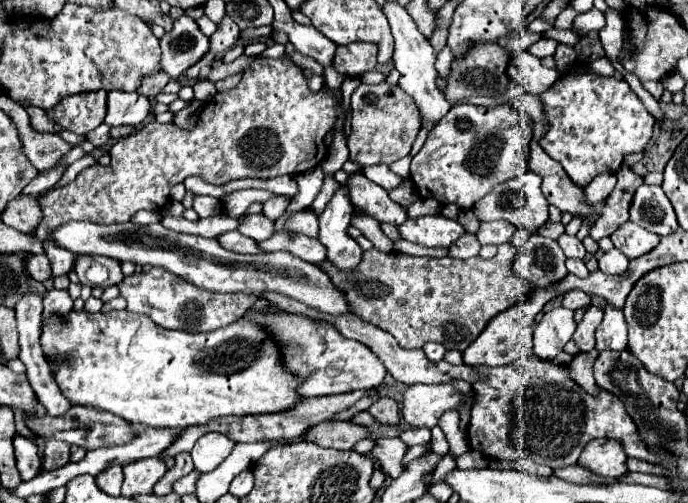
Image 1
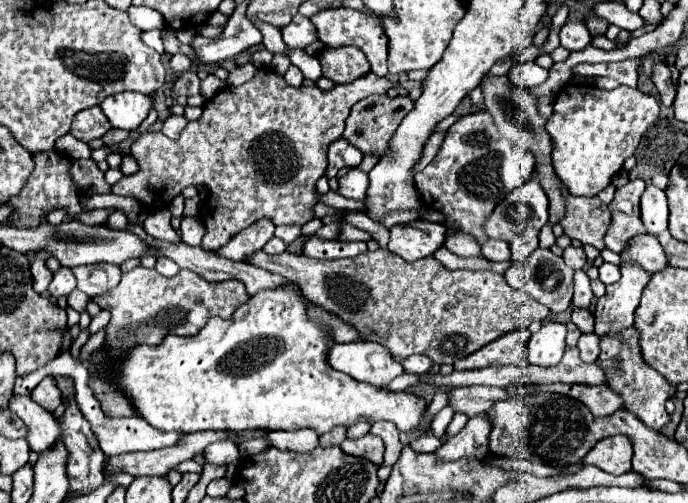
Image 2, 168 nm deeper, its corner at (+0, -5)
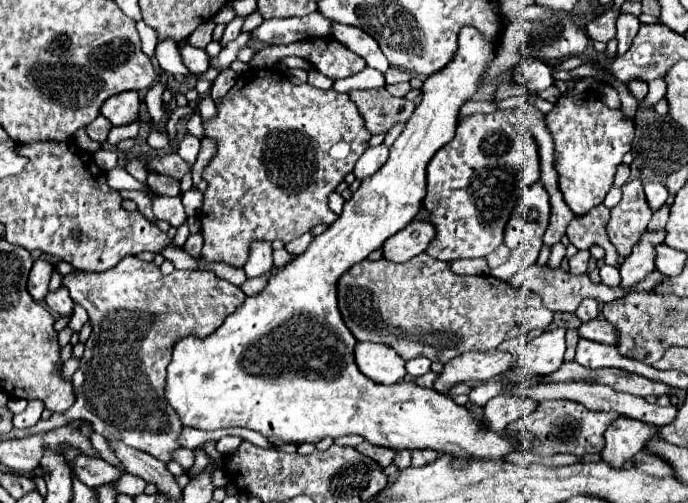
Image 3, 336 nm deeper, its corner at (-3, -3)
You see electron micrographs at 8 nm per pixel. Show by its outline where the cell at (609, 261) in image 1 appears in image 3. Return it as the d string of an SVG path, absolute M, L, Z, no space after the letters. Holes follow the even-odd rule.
M605 264L605 266L599 270L599 274L601 274L601 282L603 282L603 284L607 284L607 286L619 286L619 270L617 270L617 268Z

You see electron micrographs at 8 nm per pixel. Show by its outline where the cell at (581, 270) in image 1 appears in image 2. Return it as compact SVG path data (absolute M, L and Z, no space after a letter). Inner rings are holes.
M576 270L574 274L574 304L576 308L588 308L590 300L594 298L592 288L590 288L590 278L586 276L584 270Z

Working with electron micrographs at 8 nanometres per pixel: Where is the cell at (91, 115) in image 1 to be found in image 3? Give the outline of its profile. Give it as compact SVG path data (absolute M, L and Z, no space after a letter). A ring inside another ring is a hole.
M97 116L89 126L87 126L87 134L95 140L95 142L105 142L107 134L111 130L111 122L103 116Z

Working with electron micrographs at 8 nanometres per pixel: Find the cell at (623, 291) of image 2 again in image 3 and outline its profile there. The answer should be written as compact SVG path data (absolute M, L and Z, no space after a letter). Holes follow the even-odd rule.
M665 230L643 232L643 238L635 244L635 250L621 264L621 286L633 286L655 270L655 246L663 244Z

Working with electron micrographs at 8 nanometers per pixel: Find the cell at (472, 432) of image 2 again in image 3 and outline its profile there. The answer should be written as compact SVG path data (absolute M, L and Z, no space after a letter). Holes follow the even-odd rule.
M495 396L485 404L483 422L495 430L501 432L507 428L507 424L531 414L539 406L539 402L531 402L531 398L503 398Z

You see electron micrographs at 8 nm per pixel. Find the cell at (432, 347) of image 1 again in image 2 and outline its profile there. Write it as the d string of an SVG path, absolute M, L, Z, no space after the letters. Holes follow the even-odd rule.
M420 354L408 356L408 358L402 360L404 370L406 370L406 372L412 372L412 374L426 374L426 372L430 372L432 364L434 364L434 362L428 360L428 356L420 356Z

